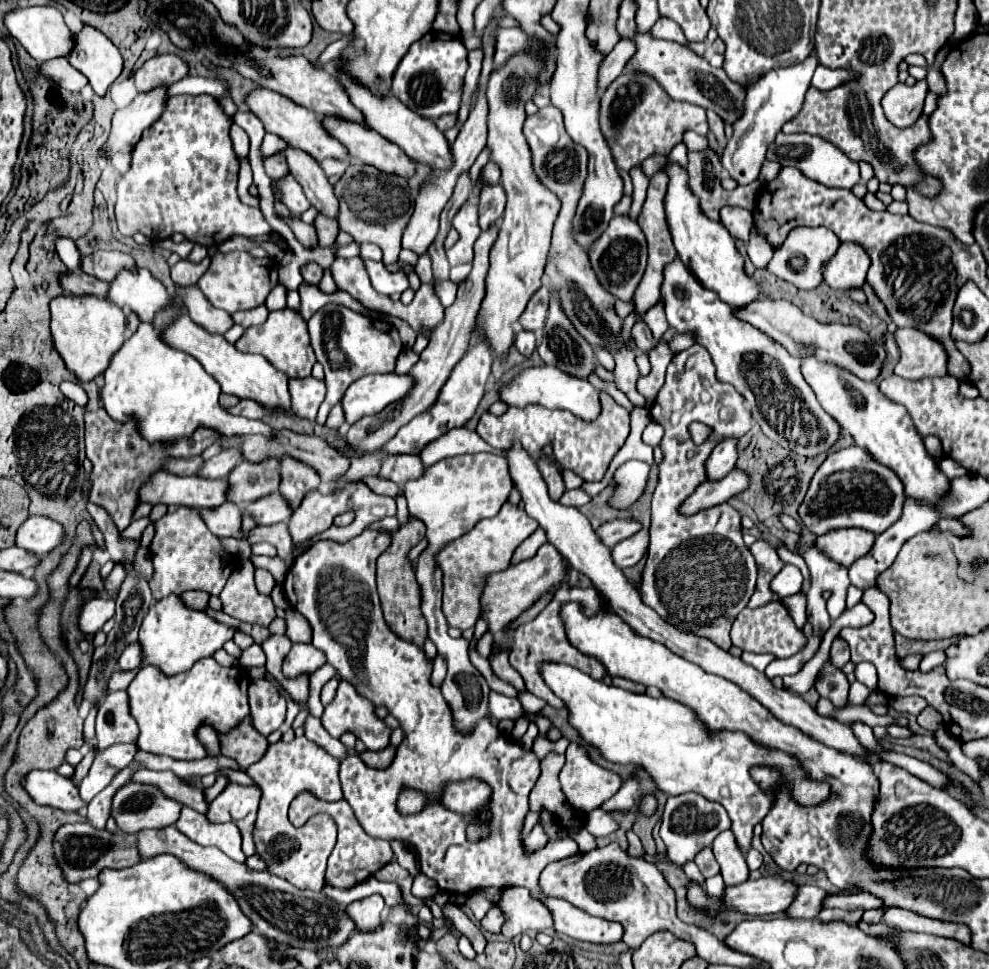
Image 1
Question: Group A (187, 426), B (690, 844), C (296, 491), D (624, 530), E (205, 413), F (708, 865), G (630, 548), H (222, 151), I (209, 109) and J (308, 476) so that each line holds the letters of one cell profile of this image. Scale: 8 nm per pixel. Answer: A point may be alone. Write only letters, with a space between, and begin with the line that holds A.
A E
B
C J
D
F
G
H I

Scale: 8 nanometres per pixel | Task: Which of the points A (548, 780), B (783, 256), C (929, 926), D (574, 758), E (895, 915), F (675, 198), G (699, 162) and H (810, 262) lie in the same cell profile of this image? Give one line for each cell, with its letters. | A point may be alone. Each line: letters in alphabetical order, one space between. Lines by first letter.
A
B H
C E
D
F
G

